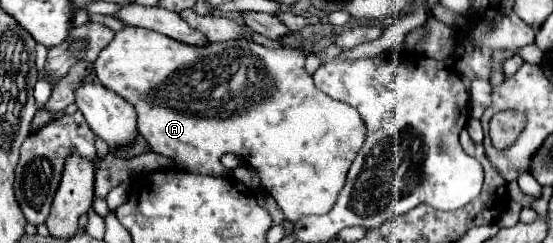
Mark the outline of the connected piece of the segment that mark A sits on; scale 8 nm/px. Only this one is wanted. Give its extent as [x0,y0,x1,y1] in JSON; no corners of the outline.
[94,26,366,222]

